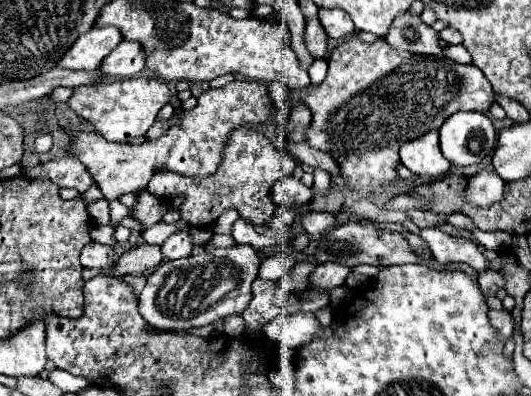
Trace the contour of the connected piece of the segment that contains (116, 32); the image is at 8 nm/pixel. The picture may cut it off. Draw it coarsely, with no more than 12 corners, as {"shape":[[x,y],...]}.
{"shape":[[92,27],[60,61],[64,69],[98,69],[124,41],[116,27]]}

